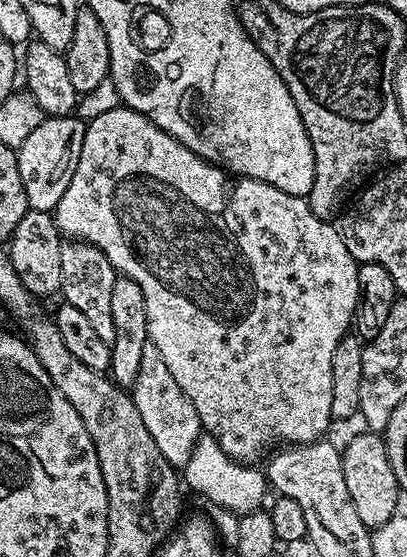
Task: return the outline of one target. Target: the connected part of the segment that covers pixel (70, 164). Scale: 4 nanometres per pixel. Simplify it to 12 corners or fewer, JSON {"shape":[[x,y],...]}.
{"shape":[[45,117],[17,148],[27,206],[54,212],[87,123]]}

